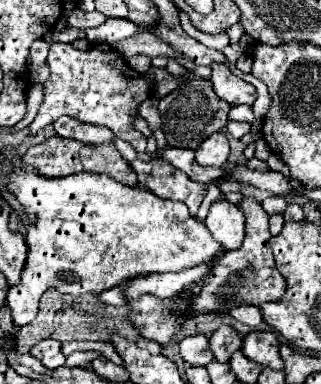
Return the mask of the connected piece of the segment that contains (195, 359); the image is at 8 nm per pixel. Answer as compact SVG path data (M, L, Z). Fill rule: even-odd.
M192 335L180 341L180 355L192 367L204 367L214 361L214 355L208 347L208 339L204 335Z

